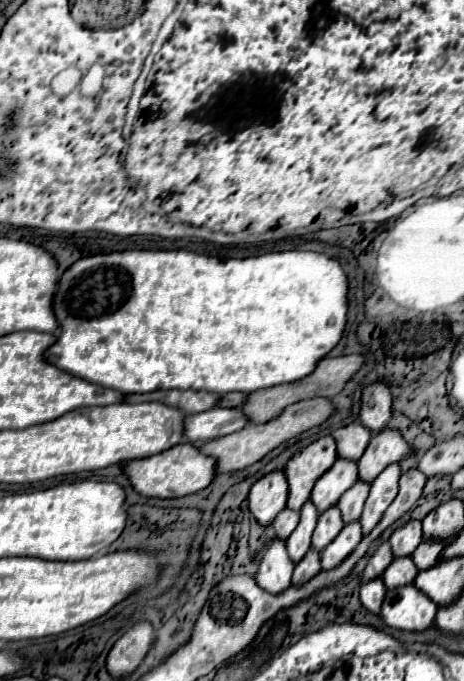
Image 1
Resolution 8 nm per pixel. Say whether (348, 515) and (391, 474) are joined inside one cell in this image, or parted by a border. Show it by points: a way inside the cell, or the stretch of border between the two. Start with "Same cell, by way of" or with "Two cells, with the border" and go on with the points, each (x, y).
Two cells, with the border (360, 520), (360, 518), (362, 517), (364, 502), (366, 502), (370, 491), (370, 484)

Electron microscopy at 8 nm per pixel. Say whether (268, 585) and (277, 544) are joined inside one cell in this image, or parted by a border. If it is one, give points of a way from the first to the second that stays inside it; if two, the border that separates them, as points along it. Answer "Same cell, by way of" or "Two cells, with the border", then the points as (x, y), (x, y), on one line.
Same cell, by way of (269, 584)

